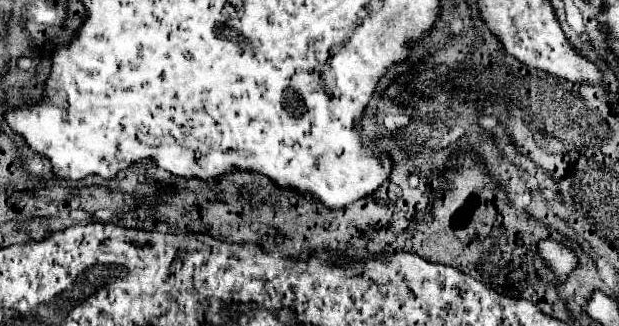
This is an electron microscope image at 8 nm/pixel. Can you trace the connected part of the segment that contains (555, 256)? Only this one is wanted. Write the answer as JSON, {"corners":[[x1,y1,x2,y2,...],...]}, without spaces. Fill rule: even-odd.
{"corners":[[541,239,537,243,537,255,545,261,545,265,559,283,565,283,569,275,579,267,579,257,575,255,573,247,553,239]]}

